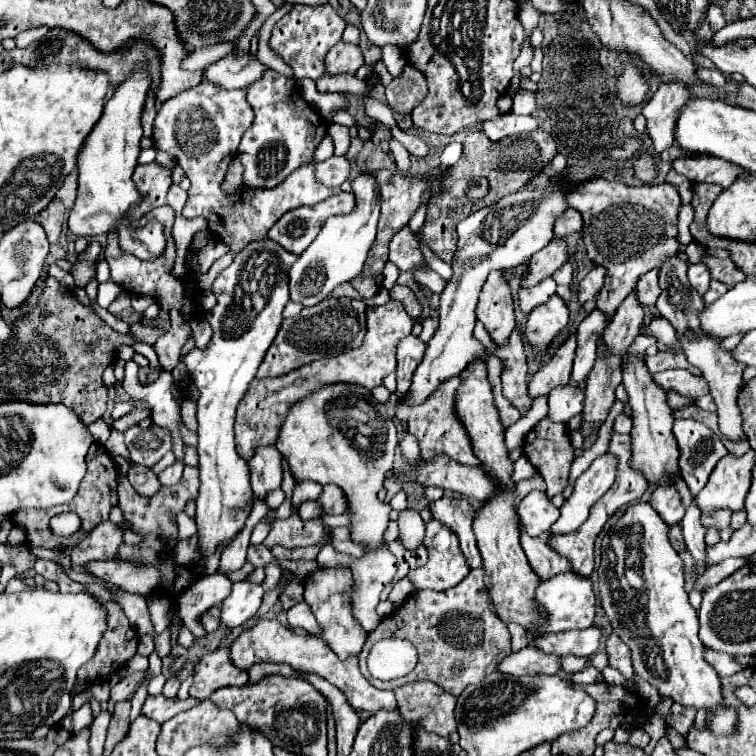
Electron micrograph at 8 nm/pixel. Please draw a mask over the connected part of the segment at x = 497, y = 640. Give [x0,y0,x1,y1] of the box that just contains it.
[360,570,510,696]

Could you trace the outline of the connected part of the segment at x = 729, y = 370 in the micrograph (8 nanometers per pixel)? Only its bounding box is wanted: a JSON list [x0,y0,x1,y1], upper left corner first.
[680,338,746,440]

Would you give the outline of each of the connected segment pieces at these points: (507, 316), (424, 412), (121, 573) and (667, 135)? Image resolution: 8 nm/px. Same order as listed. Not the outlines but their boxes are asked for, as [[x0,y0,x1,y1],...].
[[476,270,516,346],[396,376,478,466],[86,560,160,596],[642,82,690,152]]

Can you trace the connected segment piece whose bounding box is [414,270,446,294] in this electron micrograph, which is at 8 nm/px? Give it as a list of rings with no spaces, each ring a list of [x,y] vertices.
[[[416,272],[414,274],[416,276],[416,282],[420,282],[422,286],[426,286],[426,288],[430,288],[432,292],[436,292],[436,294],[442,294],[442,286],[446,284],[436,272]]]

